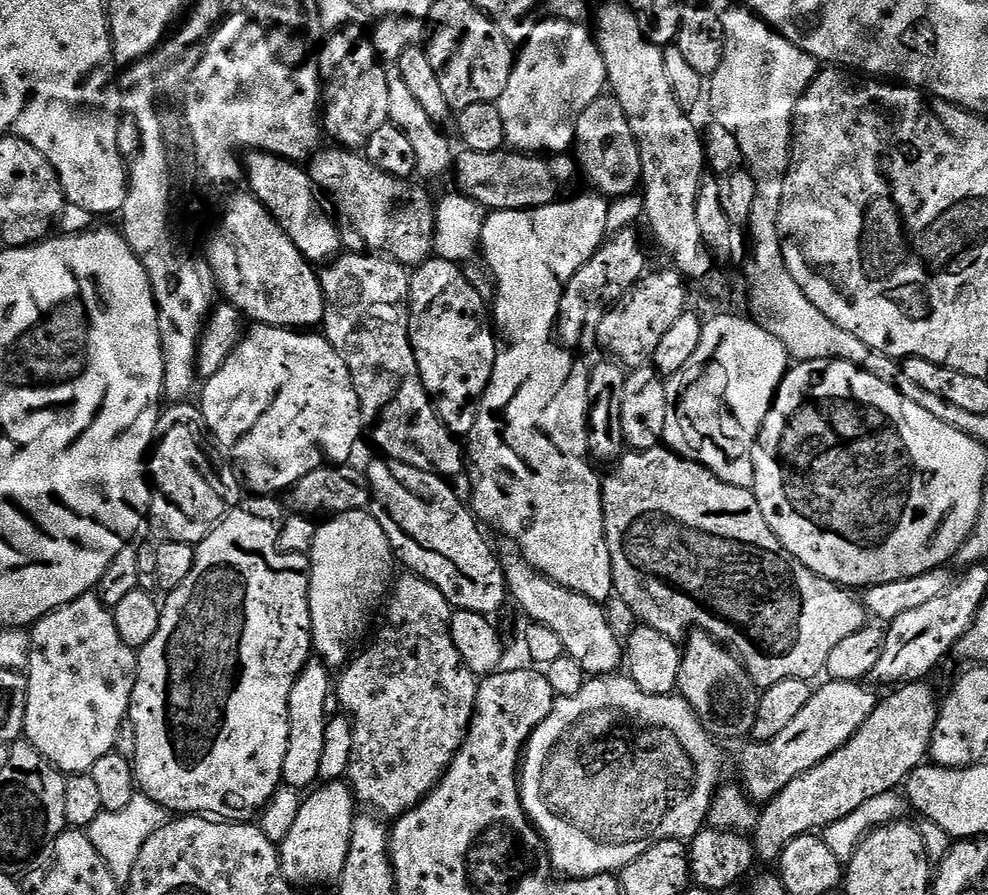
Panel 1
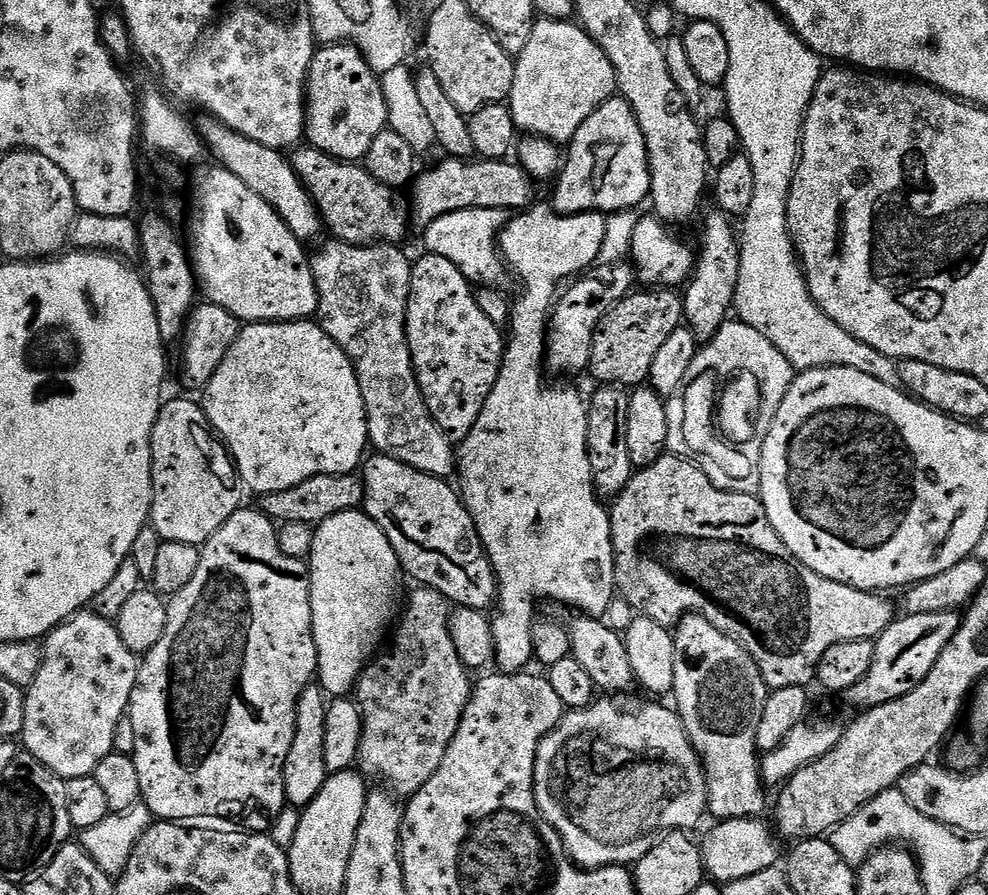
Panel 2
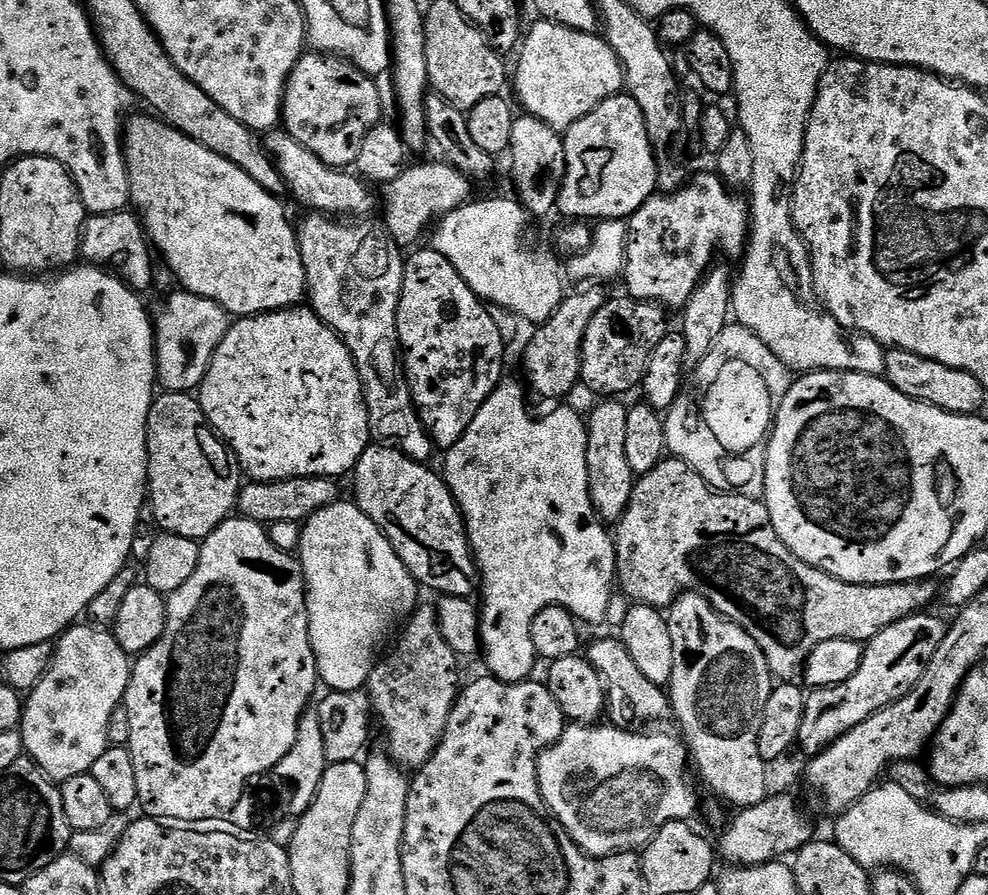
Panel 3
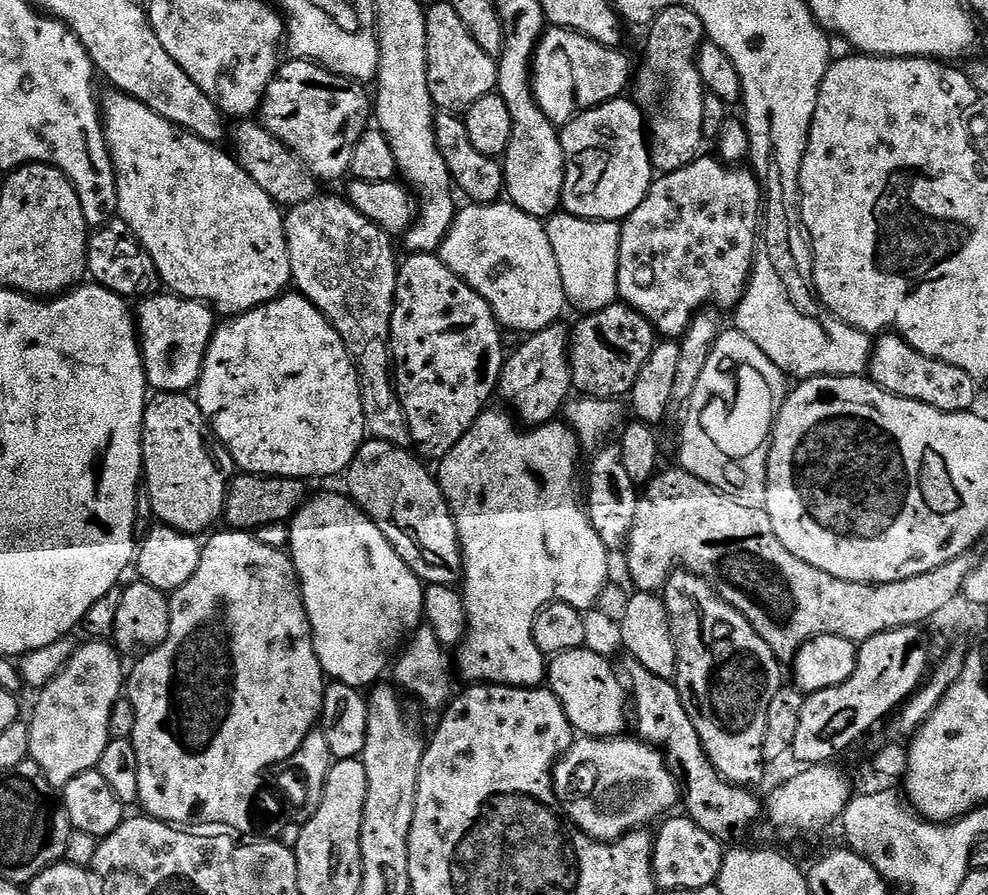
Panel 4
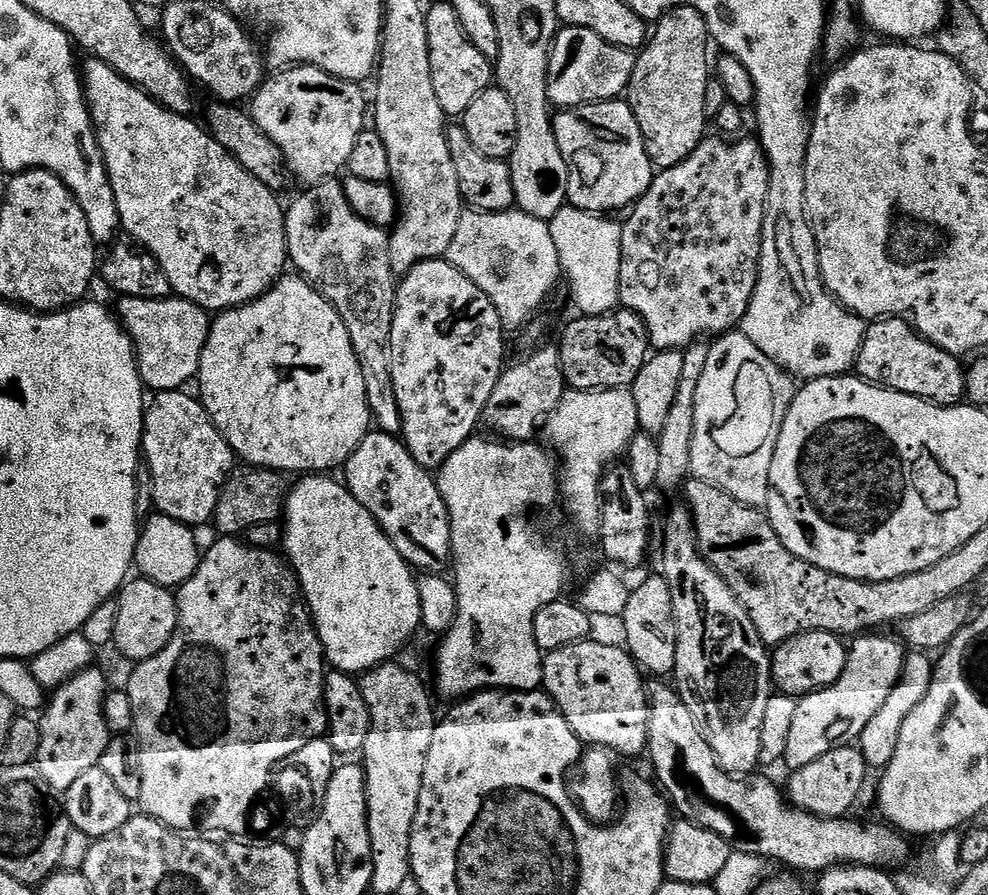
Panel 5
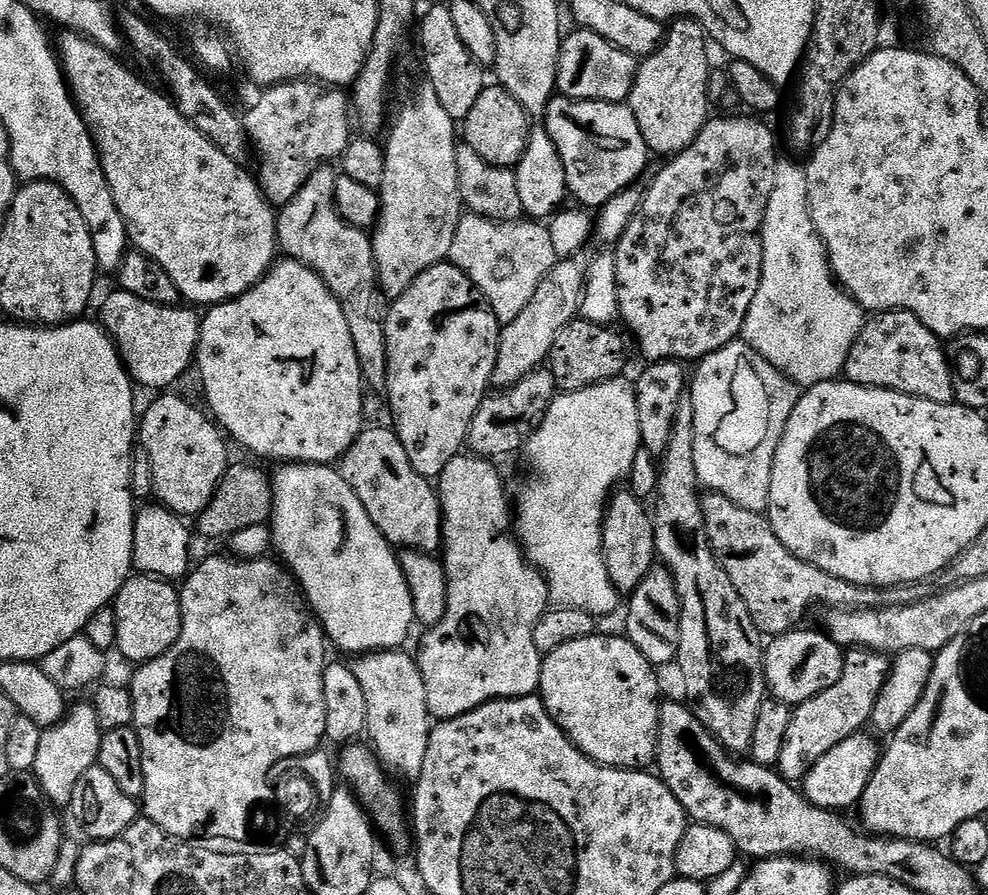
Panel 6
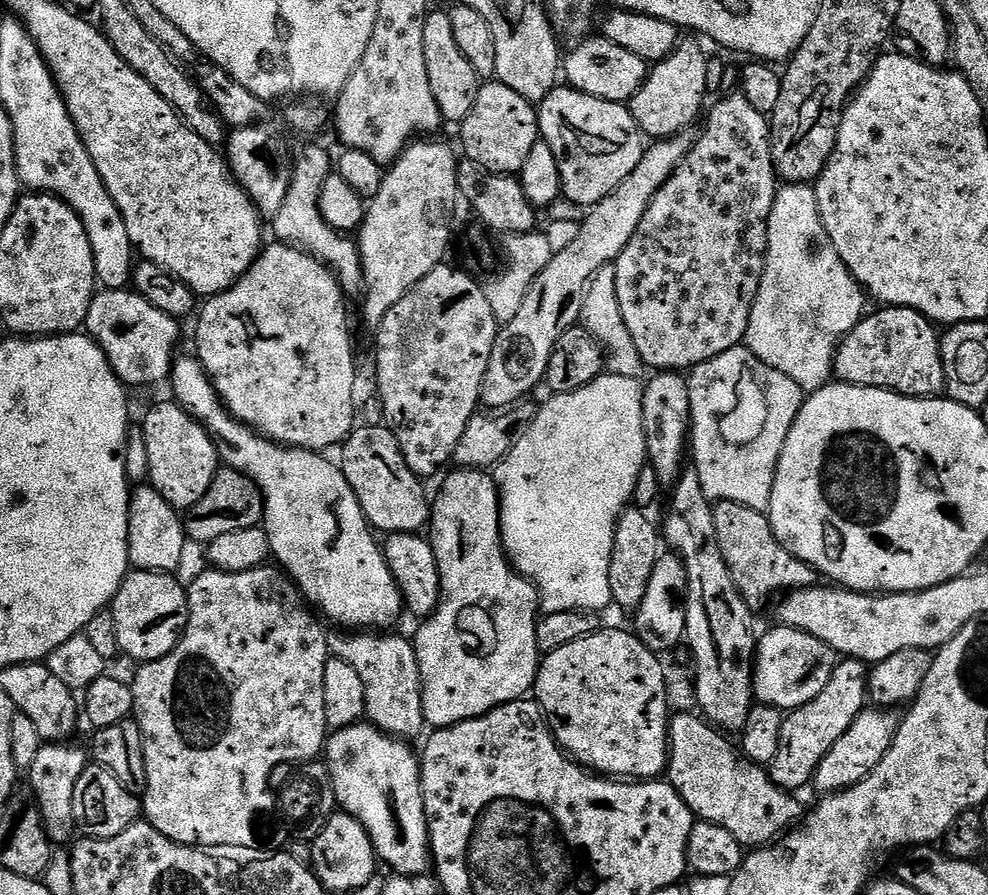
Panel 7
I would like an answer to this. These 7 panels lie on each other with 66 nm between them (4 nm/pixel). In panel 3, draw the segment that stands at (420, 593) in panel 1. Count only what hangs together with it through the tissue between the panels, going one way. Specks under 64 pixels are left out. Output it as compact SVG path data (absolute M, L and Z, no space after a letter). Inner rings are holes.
M417 607L399 636L395 641L396 649L392 653L389 651L372 671L366 695L379 727L381 724L388 735L387 751L392 759L405 770L419 770L434 750L438 750L446 722L450 722L456 697L462 691L462 660L450 650L450 646L446 646L435 607Z

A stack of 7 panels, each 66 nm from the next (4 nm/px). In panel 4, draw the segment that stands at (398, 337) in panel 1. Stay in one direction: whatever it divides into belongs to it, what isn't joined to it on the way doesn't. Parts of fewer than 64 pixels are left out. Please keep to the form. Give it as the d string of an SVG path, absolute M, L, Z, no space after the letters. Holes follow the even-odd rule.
M317 194L310 202L287 209L284 217L284 233L290 250L292 279L299 295L305 296L338 330L352 361L360 369L360 389L364 395L364 419L366 428L375 439L408 448L412 434L408 429L406 414L396 396L394 361L392 359L392 311L396 305L396 273L398 259L392 249L393 237L371 224L343 195Z

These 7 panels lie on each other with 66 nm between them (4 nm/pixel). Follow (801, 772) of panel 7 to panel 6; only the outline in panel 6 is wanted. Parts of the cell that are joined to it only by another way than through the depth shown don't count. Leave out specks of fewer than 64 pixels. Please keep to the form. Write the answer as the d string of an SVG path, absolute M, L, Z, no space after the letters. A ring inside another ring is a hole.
M869 648L845 651L842 678L838 678L830 690L822 690L822 694L792 708L790 727L786 730L786 742L782 742L782 758L778 765L783 780L803 781L822 754L830 754L838 742L846 742L846 738L861 731L865 727L863 724L871 721L874 702L878 702L889 667L890 660L885 653L871 652Z

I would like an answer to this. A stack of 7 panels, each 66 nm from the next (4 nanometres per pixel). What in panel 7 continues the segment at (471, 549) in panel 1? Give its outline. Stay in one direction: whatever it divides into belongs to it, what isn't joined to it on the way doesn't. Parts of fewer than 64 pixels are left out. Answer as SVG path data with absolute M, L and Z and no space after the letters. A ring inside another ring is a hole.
M377 424L369 428L357 427L349 434L342 445L344 453L338 457L340 469L344 471L346 482L350 482L365 518L377 533L423 533L430 524L430 496L420 485L423 484L421 477L406 466L398 438L387 426Z

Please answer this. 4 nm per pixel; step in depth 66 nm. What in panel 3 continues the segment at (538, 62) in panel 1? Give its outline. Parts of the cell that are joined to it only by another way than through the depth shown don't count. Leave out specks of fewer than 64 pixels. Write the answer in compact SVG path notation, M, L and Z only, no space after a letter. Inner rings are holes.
M540 20L529 32L527 29L519 56L516 92L524 107L521 109L557 130L568 129L599 104L625 91L624 68L618 54L614 54L600 34L579 32L561 24L551 24L549 20Z

